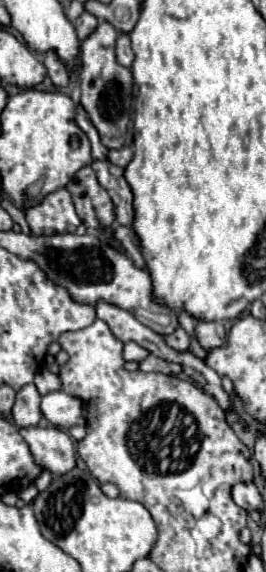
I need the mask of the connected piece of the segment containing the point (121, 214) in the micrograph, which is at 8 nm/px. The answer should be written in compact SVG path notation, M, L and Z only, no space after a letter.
M94 159L92 169L96 171L98 183L108 191L110 199L116 205L116 221L120 225L130 227L134 211L132 211L132 193L124 179L124 169L112 165L108 159Z

